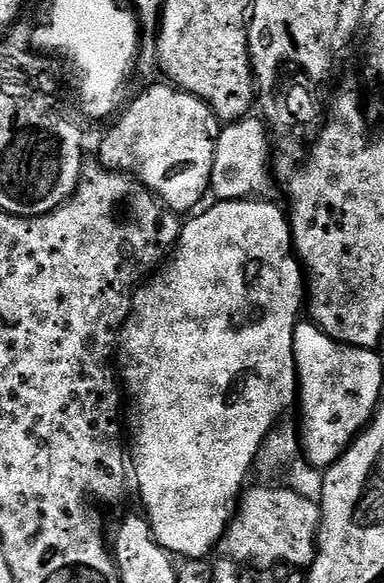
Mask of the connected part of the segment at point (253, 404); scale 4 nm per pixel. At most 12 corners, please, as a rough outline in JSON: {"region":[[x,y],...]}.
{"region":[[279,202],[181,226],[118,340],[156,544],[217,550],[297,402]]}

